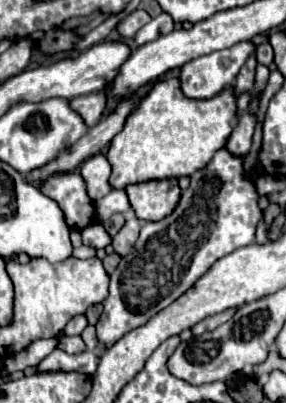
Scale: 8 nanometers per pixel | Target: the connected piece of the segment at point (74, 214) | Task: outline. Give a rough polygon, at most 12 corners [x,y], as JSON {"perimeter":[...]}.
{"perimeter":[[78,171],[58,173],[40,189],[60,205],[72,229],[96,223]]}

